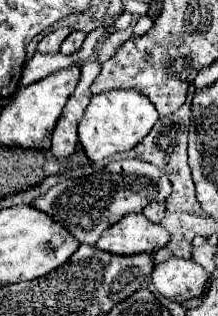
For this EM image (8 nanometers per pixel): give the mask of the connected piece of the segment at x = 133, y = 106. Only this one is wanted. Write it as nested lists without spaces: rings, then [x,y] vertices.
[[[111,90],[91,98],[81,122],[79,122],[79,142],[89,160],[99,162],[115,152],[127,152],[135,148],[155,126],[159,114],[155,106],[137,90]]]

